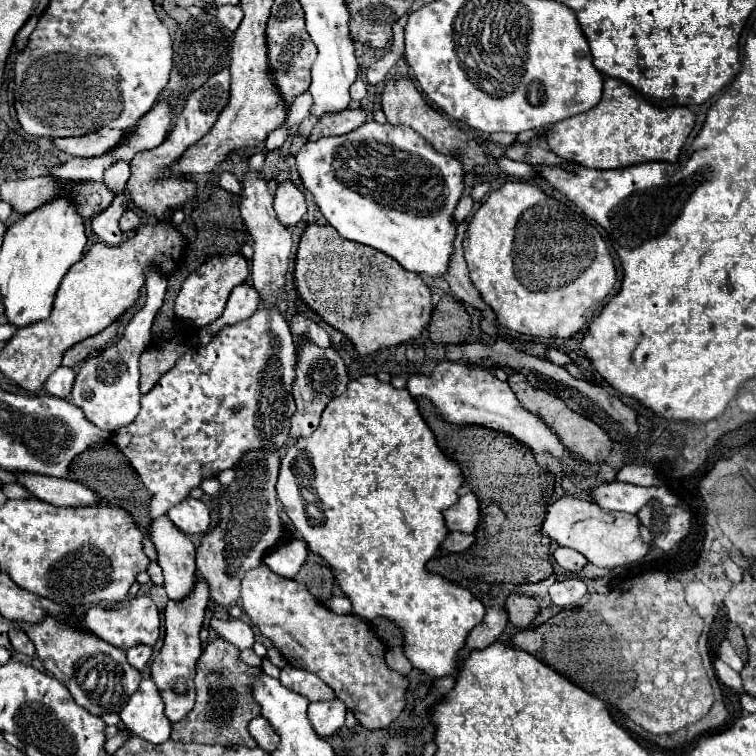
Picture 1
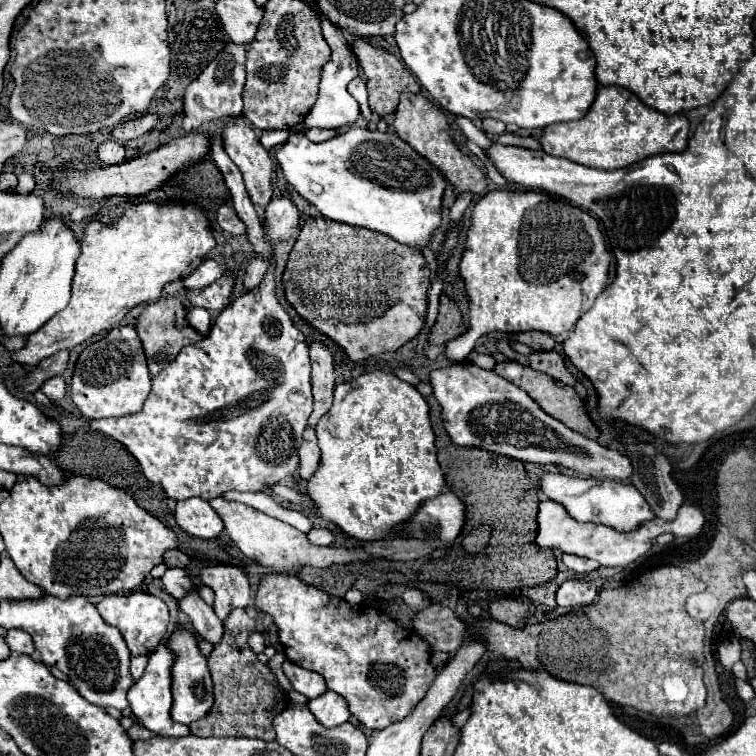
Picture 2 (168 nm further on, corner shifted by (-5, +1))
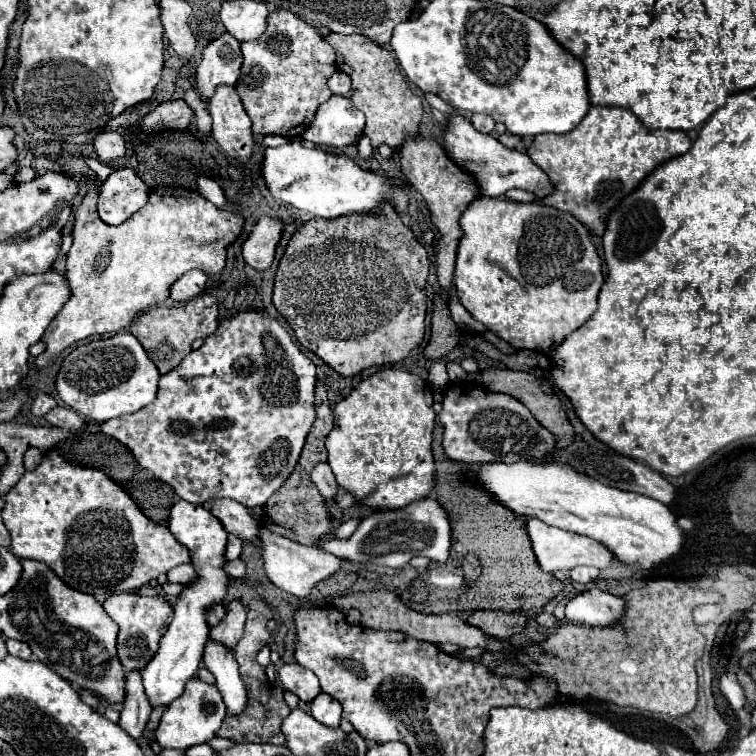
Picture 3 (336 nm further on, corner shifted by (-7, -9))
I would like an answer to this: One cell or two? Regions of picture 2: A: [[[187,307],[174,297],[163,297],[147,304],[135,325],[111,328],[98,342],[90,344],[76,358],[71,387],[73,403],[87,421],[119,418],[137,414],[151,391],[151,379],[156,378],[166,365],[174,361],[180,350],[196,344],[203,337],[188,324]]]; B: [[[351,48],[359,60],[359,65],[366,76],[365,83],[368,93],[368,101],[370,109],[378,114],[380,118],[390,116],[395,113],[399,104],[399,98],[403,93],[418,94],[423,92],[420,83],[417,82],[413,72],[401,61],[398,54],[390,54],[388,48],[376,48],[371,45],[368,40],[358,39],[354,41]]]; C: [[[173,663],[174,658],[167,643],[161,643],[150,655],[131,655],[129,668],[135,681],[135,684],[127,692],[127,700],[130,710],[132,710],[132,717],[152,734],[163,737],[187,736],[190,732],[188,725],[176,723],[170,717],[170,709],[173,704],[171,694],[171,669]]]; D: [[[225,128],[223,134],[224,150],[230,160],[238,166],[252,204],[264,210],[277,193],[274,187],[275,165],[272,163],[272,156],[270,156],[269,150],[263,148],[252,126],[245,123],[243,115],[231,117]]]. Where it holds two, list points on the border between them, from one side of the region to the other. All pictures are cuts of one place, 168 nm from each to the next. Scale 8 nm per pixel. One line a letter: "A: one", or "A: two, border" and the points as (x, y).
A: two, border (135, 325), (143, 352), (151, 378)
B: one
C: two, border (149, 655), (143, 672), (136, 681)
D: one

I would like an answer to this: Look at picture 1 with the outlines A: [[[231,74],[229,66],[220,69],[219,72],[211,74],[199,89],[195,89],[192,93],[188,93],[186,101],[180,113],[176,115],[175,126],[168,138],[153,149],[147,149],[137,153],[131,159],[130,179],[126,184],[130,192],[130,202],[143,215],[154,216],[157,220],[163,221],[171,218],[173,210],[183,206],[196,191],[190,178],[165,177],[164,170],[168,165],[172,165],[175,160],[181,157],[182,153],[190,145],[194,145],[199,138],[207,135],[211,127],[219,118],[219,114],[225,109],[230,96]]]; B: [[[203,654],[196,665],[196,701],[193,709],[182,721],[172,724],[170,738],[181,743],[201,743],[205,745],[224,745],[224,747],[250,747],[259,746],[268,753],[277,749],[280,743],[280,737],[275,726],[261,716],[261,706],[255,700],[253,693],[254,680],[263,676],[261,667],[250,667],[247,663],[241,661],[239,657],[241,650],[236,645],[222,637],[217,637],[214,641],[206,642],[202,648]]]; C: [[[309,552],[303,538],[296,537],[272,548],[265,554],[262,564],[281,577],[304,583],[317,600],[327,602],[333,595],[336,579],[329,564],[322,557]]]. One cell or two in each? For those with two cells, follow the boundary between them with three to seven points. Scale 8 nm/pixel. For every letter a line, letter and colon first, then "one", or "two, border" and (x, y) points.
A: one
B: two, border (260, 716), (252, 719), (248, 724), (248, 731), (258, 745)
C: two, border (309, 553), (301, 565), (294, 577)

